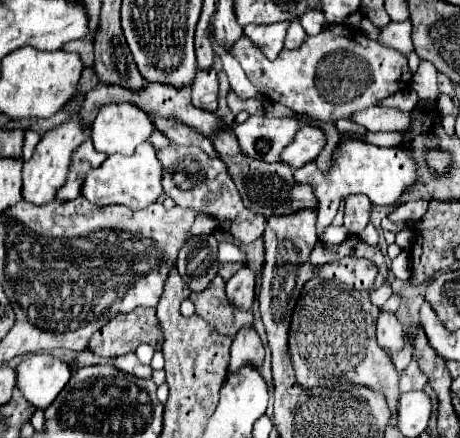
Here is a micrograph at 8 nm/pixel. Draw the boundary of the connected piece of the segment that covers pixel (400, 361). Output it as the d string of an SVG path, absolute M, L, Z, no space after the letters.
M406 343L404 349L394 355L392 361L394 361L396 371L404 371L404 369L408 367L408 363L410 363L410 359L412 359L412 351L414 351L414 345L412 345L412 343Z

